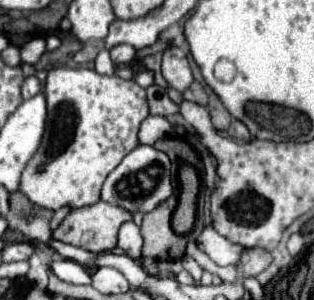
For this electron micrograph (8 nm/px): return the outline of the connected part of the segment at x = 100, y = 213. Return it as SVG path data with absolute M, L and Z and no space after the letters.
M97 201L91 207L71 211L61 227L53 231L53 237L93 253L109 251L117 247L117 229L131 219L133 215L129 211Z

